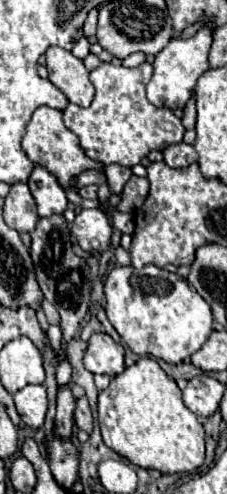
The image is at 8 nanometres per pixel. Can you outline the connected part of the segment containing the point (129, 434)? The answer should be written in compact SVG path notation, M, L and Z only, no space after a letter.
M141 358L133 366L125 368L117 374L111 384L99 392L99 410L97 410L99 428L103 434L103 442L115 450L119 456L127 458L135 466L147 470L159 470L161 474L175 472L191 472L199 468L205 459L205 430L197 416L183 404L181 390L173 378L169 378L161 366L151 358Z

